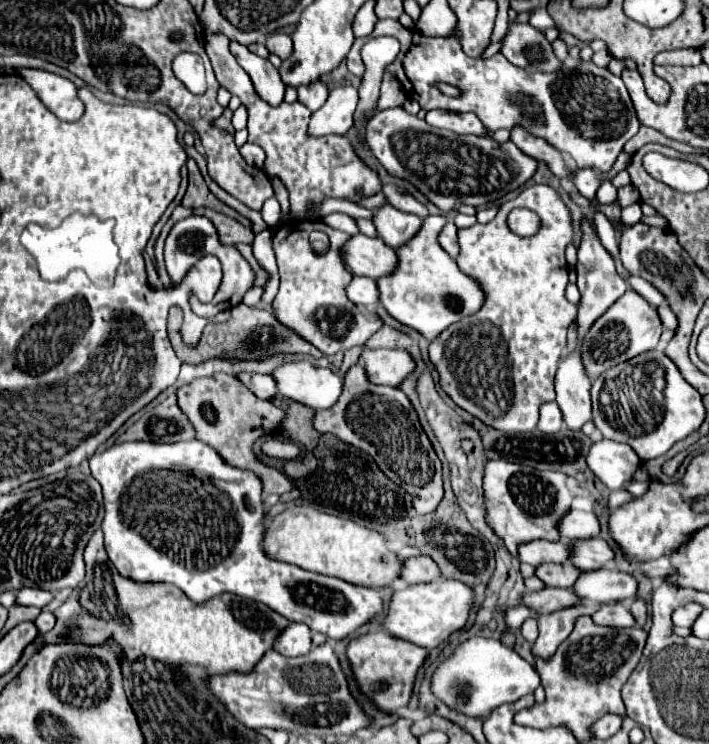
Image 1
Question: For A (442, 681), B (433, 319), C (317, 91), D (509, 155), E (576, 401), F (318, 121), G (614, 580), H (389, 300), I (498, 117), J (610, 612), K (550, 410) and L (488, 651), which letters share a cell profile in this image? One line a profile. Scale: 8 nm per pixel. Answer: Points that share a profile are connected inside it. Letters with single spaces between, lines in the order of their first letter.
A L
B H
C
D
E
F
G
I
J
K

